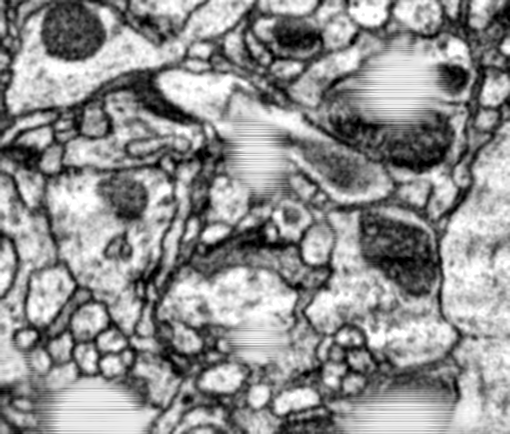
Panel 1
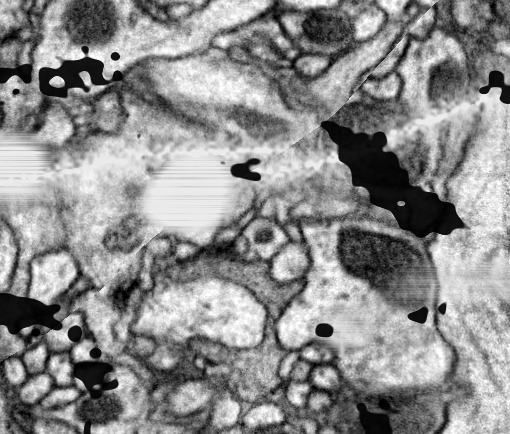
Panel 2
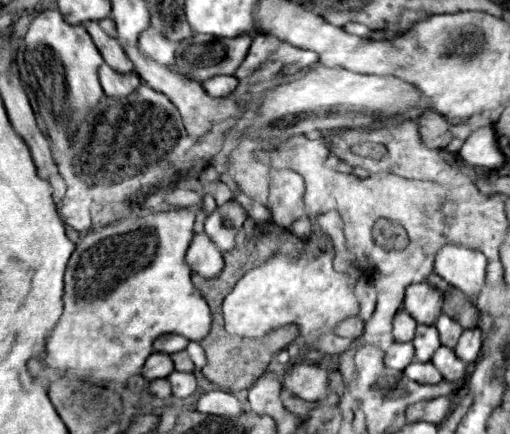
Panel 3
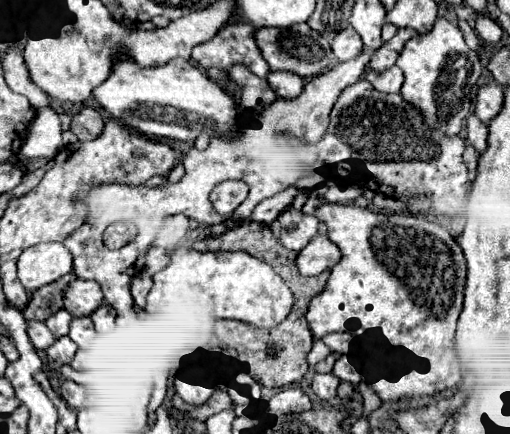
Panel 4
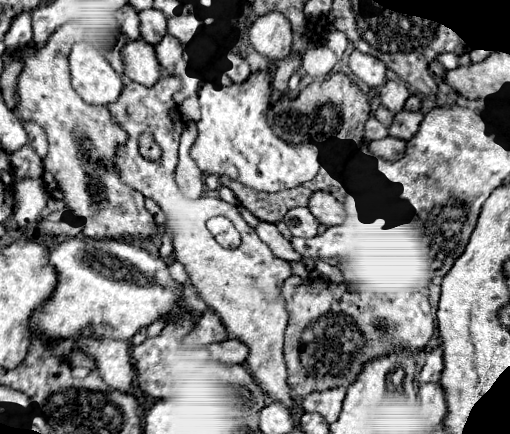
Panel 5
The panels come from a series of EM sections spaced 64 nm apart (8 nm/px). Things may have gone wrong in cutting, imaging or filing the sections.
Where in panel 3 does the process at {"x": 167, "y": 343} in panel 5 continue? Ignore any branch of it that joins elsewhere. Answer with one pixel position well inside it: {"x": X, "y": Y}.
{"x": 266, "y": 49}

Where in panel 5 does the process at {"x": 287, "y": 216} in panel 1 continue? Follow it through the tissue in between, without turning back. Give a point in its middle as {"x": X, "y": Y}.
{"x": 301, "y": 222}

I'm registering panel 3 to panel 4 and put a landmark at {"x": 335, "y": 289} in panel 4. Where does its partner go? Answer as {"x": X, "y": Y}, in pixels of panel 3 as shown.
{"x": 184, "y": 292}

